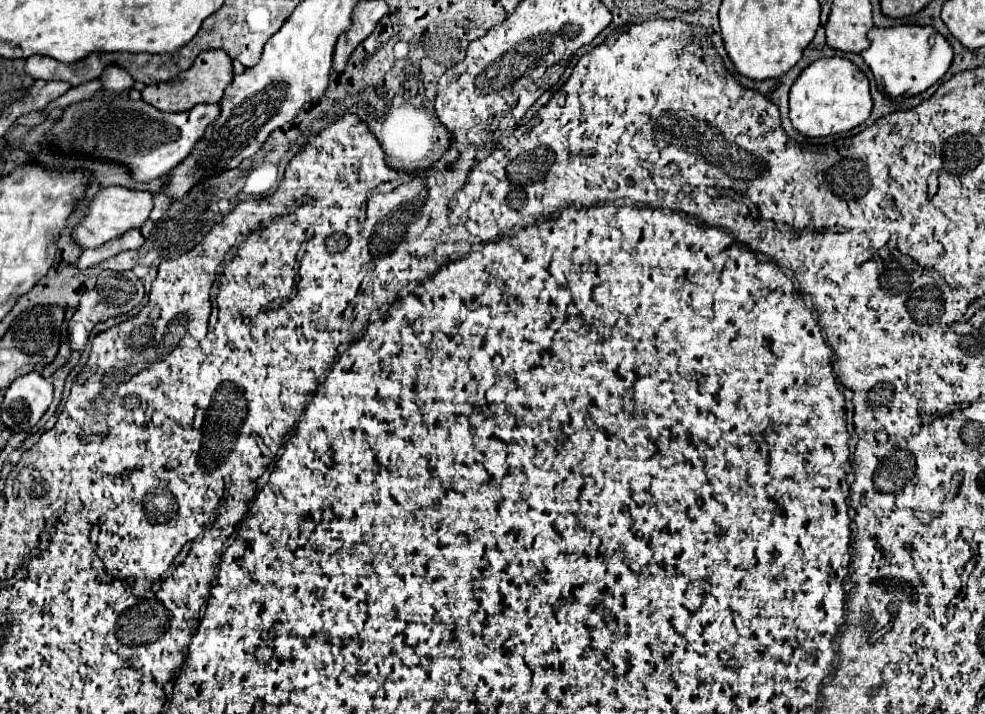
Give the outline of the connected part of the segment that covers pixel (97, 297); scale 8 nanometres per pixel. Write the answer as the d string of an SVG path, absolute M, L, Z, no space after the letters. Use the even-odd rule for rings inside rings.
M104 270L104 272L98 276L98 284L96 284L92 290L88 290L88 292L82 294L80 306L78 306L76 314L72 316L72 320L68 322L70 348L82 352L84 346L86 346L86 342L88 342L88 338L90 338L92 328L94 328L98 322L106 322L108 318L116 318L116 316L120 316L120 314L130 312L132 308L136 308L136 306L142 302L142 296L144 296L142 280L136 278L130 270L128 270L128 272Z

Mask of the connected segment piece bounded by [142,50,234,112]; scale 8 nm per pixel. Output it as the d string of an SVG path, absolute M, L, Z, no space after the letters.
M208 50L194 60L188 72L178 74L176 78L172 78L172 82L158 82L146 86L142 90L142 100L162 112L184 112L196 104L216 104L222 98L224 88L232 82L232 78L234 78L232 60L228 58L228 54L222 50Z

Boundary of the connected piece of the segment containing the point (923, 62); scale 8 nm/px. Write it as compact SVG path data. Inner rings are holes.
M900 24L892 28L872 28L868 40L870 46L862 52L862 58L870 66L878 90L890 98L908 98L928 90L948 72L954 58L950 42L932 26Z

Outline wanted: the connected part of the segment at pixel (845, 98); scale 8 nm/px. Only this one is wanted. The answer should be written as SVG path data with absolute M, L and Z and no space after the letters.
M820 58L802 70L790 88L790 120L804 136L828 136L848 132L870 116L872 98L868 78L846 58Z

